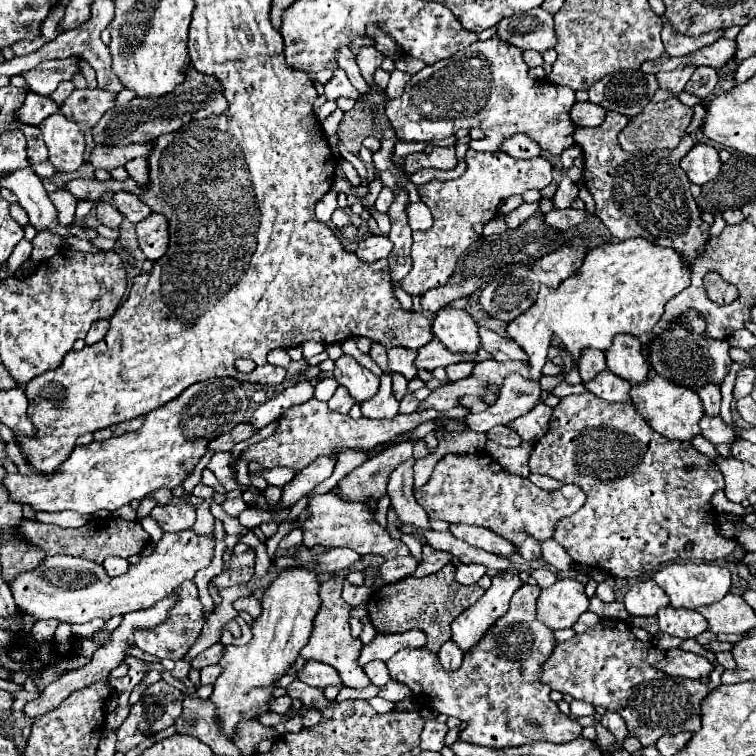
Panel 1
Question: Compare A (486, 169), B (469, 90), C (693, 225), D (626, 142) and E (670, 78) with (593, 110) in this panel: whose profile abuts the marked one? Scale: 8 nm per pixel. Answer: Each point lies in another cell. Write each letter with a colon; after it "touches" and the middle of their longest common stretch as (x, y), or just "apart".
A: apart
B: touches (570, 116)
C: touches (592, 126)
D: apart
E: apart

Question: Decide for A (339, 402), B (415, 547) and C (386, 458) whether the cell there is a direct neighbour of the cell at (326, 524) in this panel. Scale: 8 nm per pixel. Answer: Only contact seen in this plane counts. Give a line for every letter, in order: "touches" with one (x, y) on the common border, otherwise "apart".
A: apart
B: touches (405, 546)
C: touches (357, 501)

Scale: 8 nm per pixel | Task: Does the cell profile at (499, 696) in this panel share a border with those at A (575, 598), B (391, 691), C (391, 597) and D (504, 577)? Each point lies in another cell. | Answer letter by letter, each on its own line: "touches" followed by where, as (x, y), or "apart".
A: touches (536, 613)
B: touches (404, 685)
C: touches (430, 650)
D: touches (496, 620)

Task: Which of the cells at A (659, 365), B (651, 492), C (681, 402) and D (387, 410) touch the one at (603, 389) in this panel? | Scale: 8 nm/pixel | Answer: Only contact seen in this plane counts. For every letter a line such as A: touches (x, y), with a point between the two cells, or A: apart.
A: apart
B: touches (605, 399)
C: touches (629, 391)
D: apart

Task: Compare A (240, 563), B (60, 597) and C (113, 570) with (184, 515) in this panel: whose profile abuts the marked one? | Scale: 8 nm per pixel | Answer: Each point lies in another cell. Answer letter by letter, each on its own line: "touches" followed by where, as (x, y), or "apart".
A: apart
B: touches (178, 531)
C: apart

